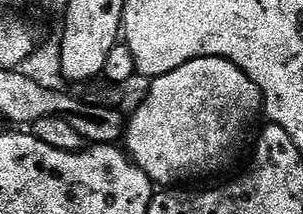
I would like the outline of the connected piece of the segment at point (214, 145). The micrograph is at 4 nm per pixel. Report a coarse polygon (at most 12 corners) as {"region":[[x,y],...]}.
{"region":[[201,57],[156,75],[125,123],[155,185],[235,159],[263,98]]}

